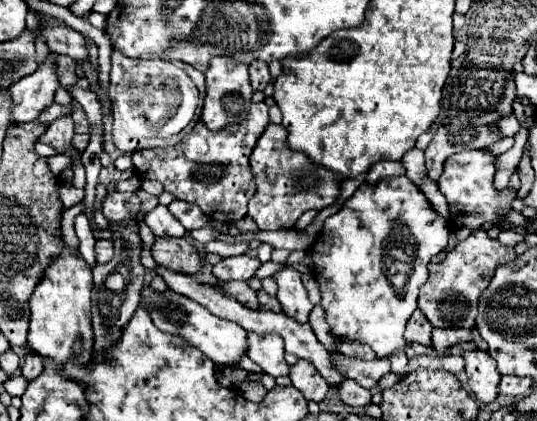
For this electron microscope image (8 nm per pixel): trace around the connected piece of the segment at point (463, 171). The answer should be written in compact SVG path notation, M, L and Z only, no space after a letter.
M463 151L447 157L437 187L449 203L449 223L455 229L465 227L471 233L477 233L483 223L499 223L507 217L507 213L513 211L511 203L517 199L517 189L495 189L495 163L497 157L491 151Z

